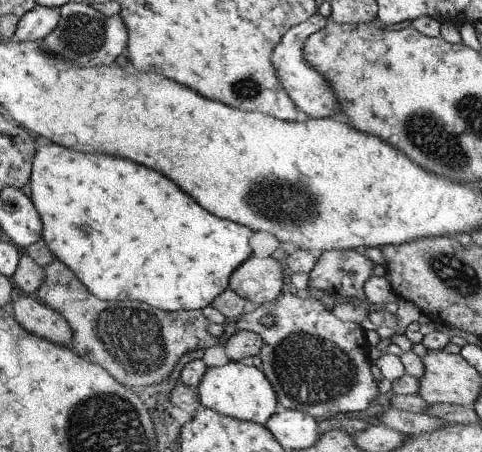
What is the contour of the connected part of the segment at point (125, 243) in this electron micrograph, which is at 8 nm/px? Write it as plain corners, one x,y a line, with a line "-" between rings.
54,143
40,146
35,149
30,175
27,185
30,189
30,199
36,213
38,213
41,224
41,238
48,251
53,257
60,260
74,275
78,281
88,289
94,297
100,300
116,301
116,300
134,300
148,304
156,309
172,313
182,310
201,310
207,305
211,305
212,300
228,288
228,280
234,269
236,269
246,258
251,256
248,239
253,231
250,231
243,225
228,221
202,209
191,197
186,193
182,193
176,185
172,185
170,179
162,177
160,173
146,169
142,165
136,165
128,159
120,159
120,157
110,157
110,155
98,155
98,153
82,153
68,149
66,147
58,147

